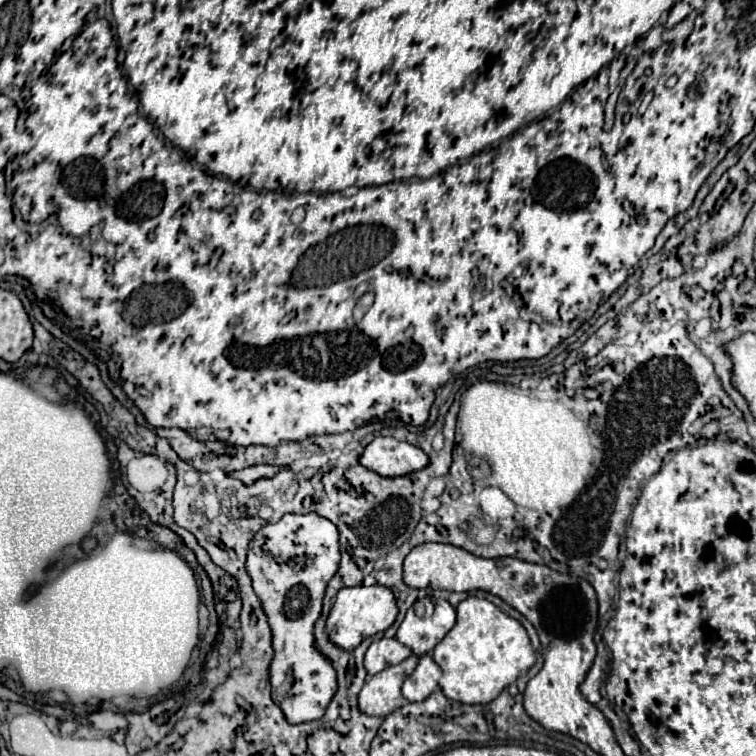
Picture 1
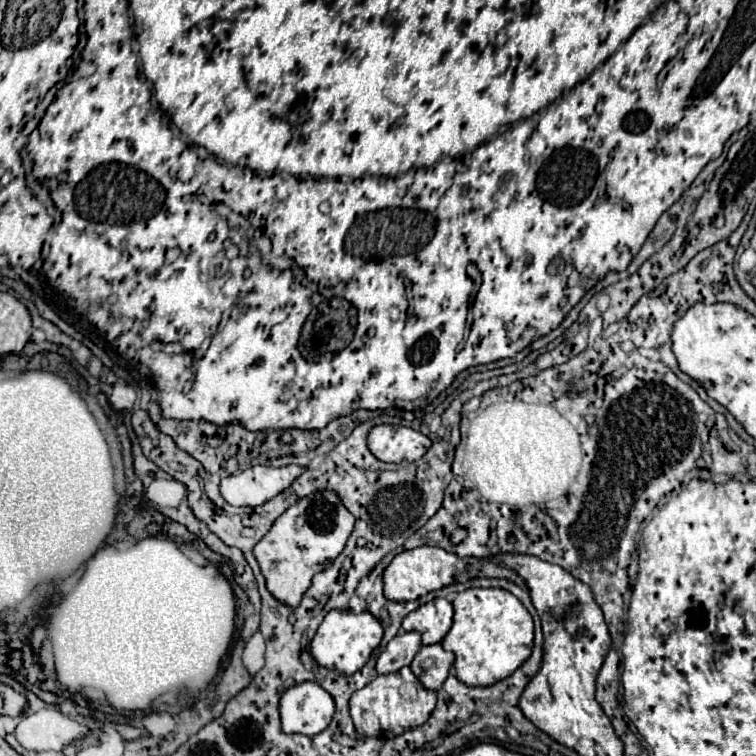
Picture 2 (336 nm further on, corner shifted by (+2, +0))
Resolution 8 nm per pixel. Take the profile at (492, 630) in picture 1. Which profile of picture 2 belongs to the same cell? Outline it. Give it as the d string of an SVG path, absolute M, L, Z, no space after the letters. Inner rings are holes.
M467 588L455 596L453 610L453 626L441 640L441 646L455 652L455 674L461 682L469 686L491 686L493 682L513 674L529 658L533 648L533 620L519 598L511 592L503 588Z

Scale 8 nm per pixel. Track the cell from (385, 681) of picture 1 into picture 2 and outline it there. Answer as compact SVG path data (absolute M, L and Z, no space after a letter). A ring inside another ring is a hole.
M409 666L393 672L393 674L379 674L375 676L365 688L357 690L351 700L351 718L359 734L377 736L377 738L395 738L411 728L417 728L429 720L437 704L437 692L427 690L411 672Z

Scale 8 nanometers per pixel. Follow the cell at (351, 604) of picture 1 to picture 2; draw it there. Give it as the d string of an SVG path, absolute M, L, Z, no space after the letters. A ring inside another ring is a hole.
M331 610L323 618L321 626L317 628L317 634L311 642L311 654L317 660L317 664L323 668L337 670L341 674L355 674L357 670L361 670L367 664L371 652L379 646L381 638L383 638L381 624L369 612L353 614L353 612Z

